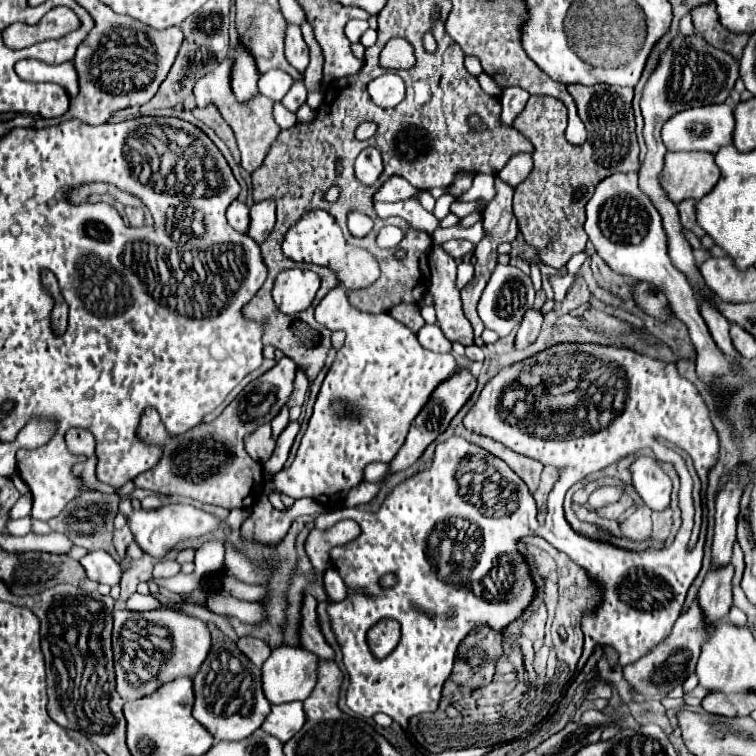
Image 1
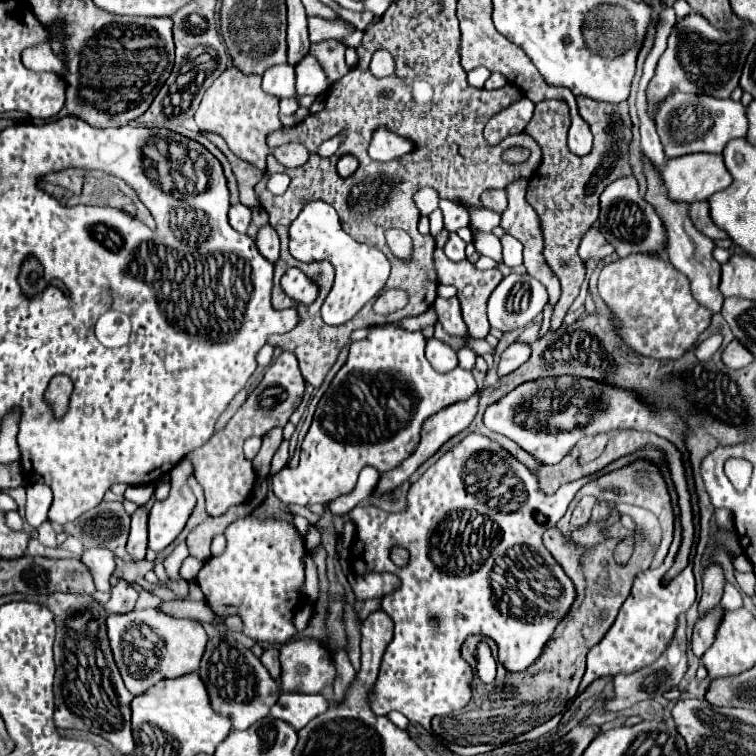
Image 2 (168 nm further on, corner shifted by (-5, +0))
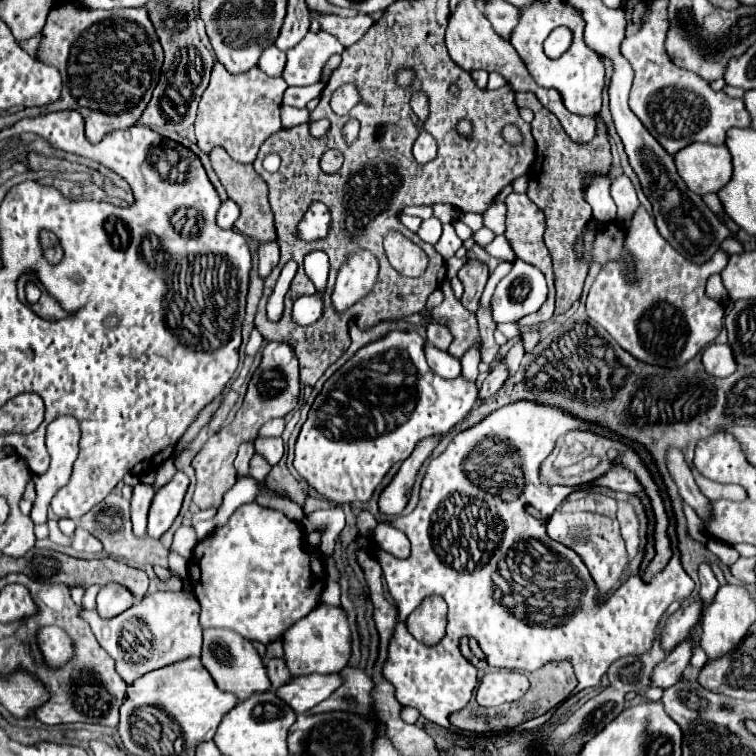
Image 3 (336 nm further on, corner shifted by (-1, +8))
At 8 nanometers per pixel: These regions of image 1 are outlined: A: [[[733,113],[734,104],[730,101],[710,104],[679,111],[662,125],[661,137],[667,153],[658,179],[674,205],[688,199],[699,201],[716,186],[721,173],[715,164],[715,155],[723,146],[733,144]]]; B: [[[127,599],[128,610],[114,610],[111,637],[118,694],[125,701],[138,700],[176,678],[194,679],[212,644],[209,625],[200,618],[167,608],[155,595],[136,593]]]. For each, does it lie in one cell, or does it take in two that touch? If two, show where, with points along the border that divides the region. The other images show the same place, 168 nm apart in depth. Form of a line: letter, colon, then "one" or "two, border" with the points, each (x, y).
A: two, border (667, 151), (704, 150), (710, 151), (714, 155)
B: two, border (165, 607), (151, 610), (128, 610)

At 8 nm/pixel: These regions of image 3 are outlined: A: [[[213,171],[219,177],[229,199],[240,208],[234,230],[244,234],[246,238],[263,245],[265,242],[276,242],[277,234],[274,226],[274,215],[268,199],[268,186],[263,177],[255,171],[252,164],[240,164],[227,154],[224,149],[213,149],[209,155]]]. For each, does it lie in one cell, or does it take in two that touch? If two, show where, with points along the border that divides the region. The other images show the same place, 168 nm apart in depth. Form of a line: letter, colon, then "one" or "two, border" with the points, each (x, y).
A: one

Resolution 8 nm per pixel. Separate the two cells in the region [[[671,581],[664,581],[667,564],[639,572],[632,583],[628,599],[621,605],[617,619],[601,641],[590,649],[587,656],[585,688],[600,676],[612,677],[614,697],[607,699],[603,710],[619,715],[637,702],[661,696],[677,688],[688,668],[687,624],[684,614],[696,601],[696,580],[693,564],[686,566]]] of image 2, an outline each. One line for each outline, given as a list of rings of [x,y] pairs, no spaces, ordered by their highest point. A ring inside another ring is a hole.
[[[667,564],[657,568],[648,568],[639,572],[632,583],[628,599],[621,605],[617,619],[611,625],[601,641],[590,649],[587,656],[587,672],[585,672],[585,688],[589,686],[595,679],[600,676],[612,677],[617,674],[630,674],[650,666],[655,660],[659,659],[659,655],[671,643],[675,629],[678,626],[678,618],[680,614],[684,614],[690,606],[696,601],[696,580],[693,578],[693,564],[686,566],[683,572],[677,574],[671,581],[664,581],[663,574],[667,572]]]
[[[681,616],[678,618],[678,626],[675,629],[675,635],[671,639],[671,643],[664,650],[663,654],[659,655],[659,659],[655,660],[650,666],[642,668],[638,672],[630,674],[617,674],[612,676],[614,684],[614,697],[612,699],[607,699],[603,710],[615,713],[619,715],[620,711],[626,710],[633,704],[637,702],[642,702],[642,700],[648,700],[655,698],[655,696],[661,696],[671,690],[672,688],[677,688],[680,685],[681,680],[683,680],[688,668],[689,660],[687,660],[687,652],[689,651],[689,644],[687,641],[687,624],[685,624],[685,617]]]

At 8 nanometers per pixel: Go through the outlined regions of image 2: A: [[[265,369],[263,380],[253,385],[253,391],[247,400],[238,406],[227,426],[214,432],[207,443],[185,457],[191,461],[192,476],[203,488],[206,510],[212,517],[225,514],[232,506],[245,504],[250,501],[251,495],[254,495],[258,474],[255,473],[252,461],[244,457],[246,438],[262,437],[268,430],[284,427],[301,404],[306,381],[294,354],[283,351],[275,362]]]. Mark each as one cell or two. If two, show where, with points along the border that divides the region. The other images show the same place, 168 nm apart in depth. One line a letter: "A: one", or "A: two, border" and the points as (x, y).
A: one

